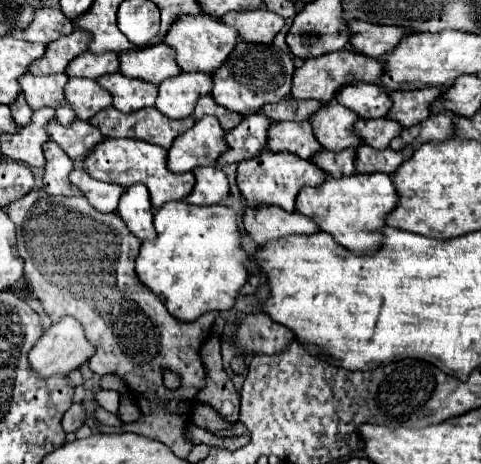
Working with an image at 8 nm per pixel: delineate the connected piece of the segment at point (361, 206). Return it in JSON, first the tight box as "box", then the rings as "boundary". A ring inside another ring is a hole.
{"box":[295,174,399,254],"boundary":[[[351,174],[343,178],[327,176],[323,186],[303,188],[295,202],[295,210],[311,218],[313,222],[317,222],[319,230],[331,234],[339,246],[351,250],[353,254],[371,254],[379,248],[379,242],[383,240],[383,234],[379,230],[385,226],[385,216],[397,206],[397,202],[399,202],[399,194],[387,174]]]}

